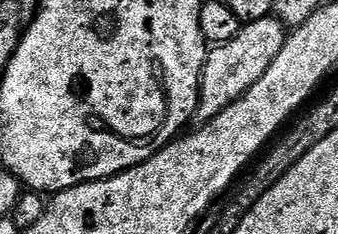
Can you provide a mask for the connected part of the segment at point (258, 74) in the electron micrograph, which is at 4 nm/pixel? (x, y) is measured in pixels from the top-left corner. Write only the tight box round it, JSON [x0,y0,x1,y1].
[197,16,288,124]

